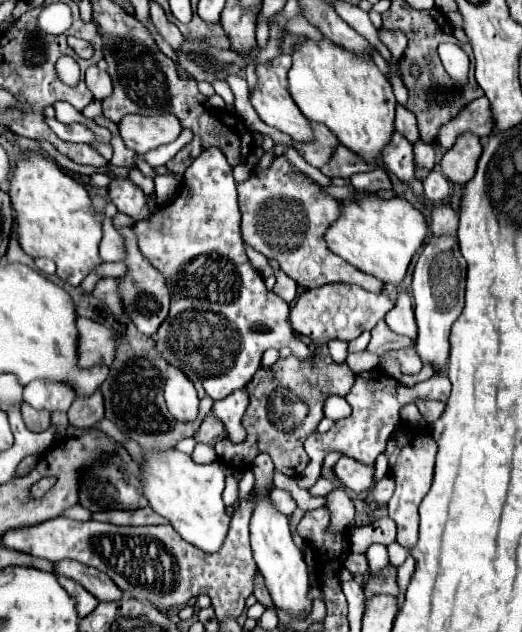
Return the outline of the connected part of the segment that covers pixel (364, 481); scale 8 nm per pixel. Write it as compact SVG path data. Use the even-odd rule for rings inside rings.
M341 457L335 465L335 475L343 481L345 487L353 489L355 493L365 493L373 487L375 479L375 465L365 465L365 463L357 463L355 459L349 457Z

